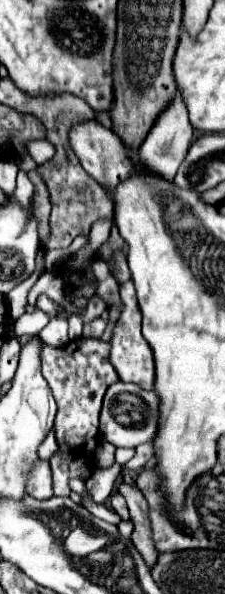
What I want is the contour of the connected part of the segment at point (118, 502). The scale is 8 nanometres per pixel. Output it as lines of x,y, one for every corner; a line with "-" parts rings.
114,493
114,495
110,497
110,505
112,505
112,509
114,509
124,521
130,519
130,515
128,515
128,507
126,507
126,501
124,501
124,497
122,497
120,493

